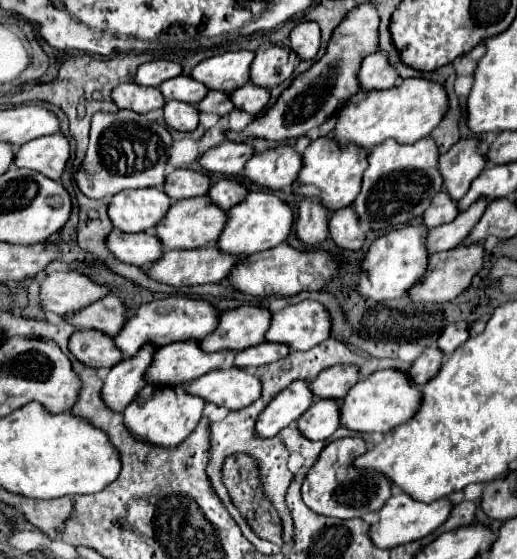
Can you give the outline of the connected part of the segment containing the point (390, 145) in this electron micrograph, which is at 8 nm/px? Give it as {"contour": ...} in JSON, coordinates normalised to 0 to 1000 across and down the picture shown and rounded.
{"contour":[[[820,245],[801,259],[778,259],[766,256],[766,249],[747,249],[735,263],[723,263],[712,274],[716,299],[704,309],[700,342],[685,360],[685,377],[696,388],[704,417],[743,420],[762,406],[793,399],[828,374],[836,352],[859,331],[847,302],[847,281],[847,259],[832,245]]]}

